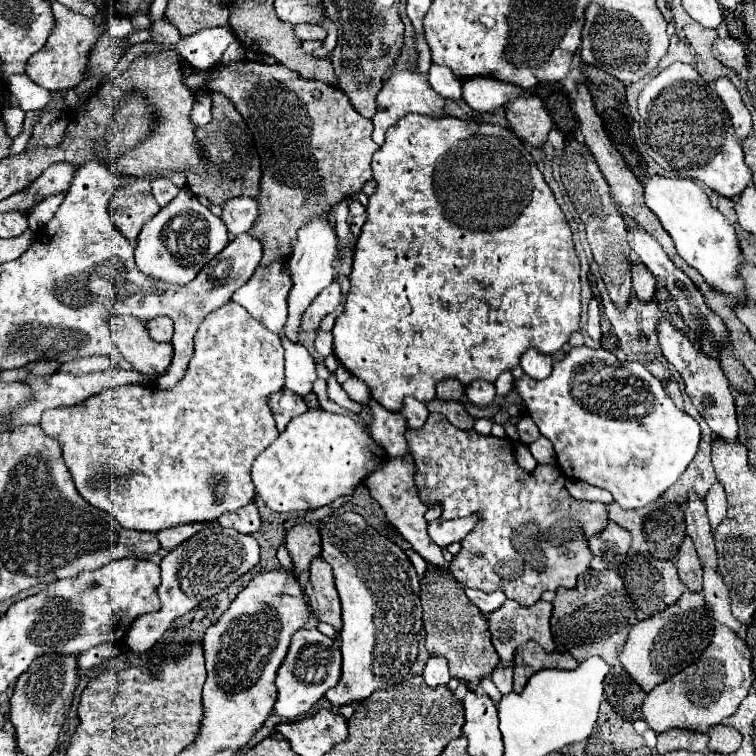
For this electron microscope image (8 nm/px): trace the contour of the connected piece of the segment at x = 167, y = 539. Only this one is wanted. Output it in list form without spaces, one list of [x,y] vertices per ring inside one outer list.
[[[184,524],[182,528],[166,528],[160,534],[156,534],[156,538],[160,540],[160,546],[162,548],[172,550],[172,548],[176,548],[178,544],[182,544],[184,540],[188,540],[190,536],[194,536],[196,532],[200,532],[206,526],[210,526],[210,524],[194,524],[194,526]]]

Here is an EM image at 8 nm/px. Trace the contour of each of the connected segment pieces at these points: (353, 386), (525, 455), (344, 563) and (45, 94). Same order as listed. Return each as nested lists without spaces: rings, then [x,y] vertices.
[[[350,376],[350,378],[342,384],[342,388],[346,390],[346,394],[348,394],[352,400],[356,400],[356,402],[360,402],[360,404],[364,404],[364,406],[368,404],[368,400],[370,400],[370,390],[368,390],[368,386],[366,386],[362,380]]]
[[[518,444],[516,446],[516,458],[518,458],[518,464],[522,464],[524,470],[534,470],[536,468],[536,460],[530,454],[530,450],[528,450],[526,444]]]
[[[334,510],[318,522],[322,558],[332,566],[342,600],[342,680],[326,692],[338,708],[368,698],[374,690],[392,688],[410,674],[422,628],[420,578],[408,556],[390,538],[372,528],[360,514]]]
[[[26,74],[11,75],[8,84],[24,112],[44,110],[52,102],[52,94],[31,81]]]

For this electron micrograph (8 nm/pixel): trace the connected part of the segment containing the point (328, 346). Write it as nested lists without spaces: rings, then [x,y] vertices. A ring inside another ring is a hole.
[[[318,332],[318,338],[316,338],[316,342],[314,342],[314,346],[316,346],[316,350],[320,352],[320,354],[324,354],[324,356],[328,356],[328,354],[332,354],[332,334],[330,332]]]

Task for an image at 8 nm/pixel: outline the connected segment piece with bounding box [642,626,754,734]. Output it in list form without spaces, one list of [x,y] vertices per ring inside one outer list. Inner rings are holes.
[[[716,626],[710,644],[702,656],[686,668],[686,672],[672,676],[648,692],[642,704],[642,718],[658,734],[670,728],[708,732],[712,726],[726,722],[738,710],[752,684],[754,668],[746,642],[728,626]]]

